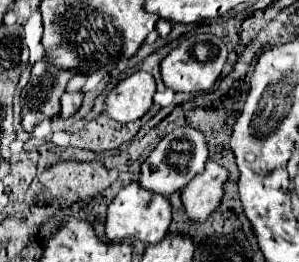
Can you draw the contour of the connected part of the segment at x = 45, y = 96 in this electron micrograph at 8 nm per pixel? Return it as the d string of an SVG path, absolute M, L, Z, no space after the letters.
M45 59L35 63L31 79L21 91L21 125L25 131L31 133L41 121L59 115L61 93L65 93L67 81L73 75L75 71L59 71Z

